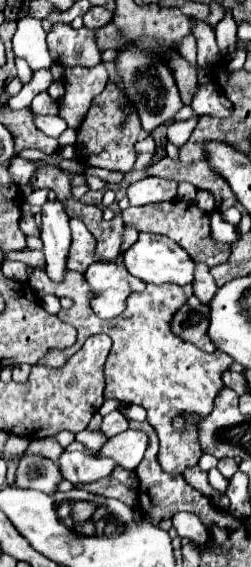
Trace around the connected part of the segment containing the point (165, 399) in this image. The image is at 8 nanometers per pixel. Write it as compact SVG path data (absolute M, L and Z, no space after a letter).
M34 268L34 272L28 278L30 288L36 294L54 294L54 296L68 296L72 298L74 306L68 312L60 312L60 320L72 324L78 330L76 344L64 350L52 348L48 350L38 364L60 368L66 364L66 360L82 348L88 336L92 334L108 334L112 338L112 350L106 358L104 366L104 378L106 378L106 390L104 398L116 398L122 404L140 404L148 412L148 422L156 430L160 440L160 452L158 462L164 472L182 474L186 466L194 466L202 454L200 446L196 444L196 426L186 424L184 434L178 434L172 430L170 420L182 412L194 412L204 416L204 412L212 410L212 398L216 396L216 390L220 390L224 384L220 380L220 374L232 364L232 358L220 350L208 354L194 344L180 340L174 336L168 328L168 322L172 320L172 312L192 296L192 286L178 286L178 284L148 284L142 292L136 292L134 304L130 302L128 308L118 316L116 320L102 320L98 318L88 300L90 300L90 288L80 272L66 270L62 282L48 280L46 268Z

